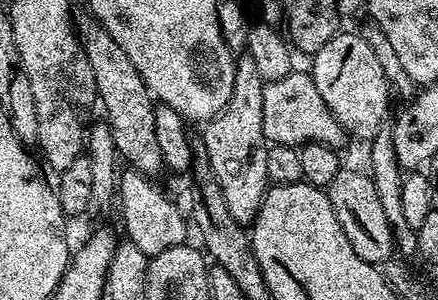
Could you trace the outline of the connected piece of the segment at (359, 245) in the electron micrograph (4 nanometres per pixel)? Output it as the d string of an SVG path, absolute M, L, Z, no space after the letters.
M342 170L334 174L326 191L330 198L330 206L334 206L334 214L346 238L350 238L350 246L354 246L354 254L358 254L362 262L384 266L384 263L394 256L392 230L386 222L386 210L382 210L382 198L378 198L378 190L374 186L371 175L367 171Z

